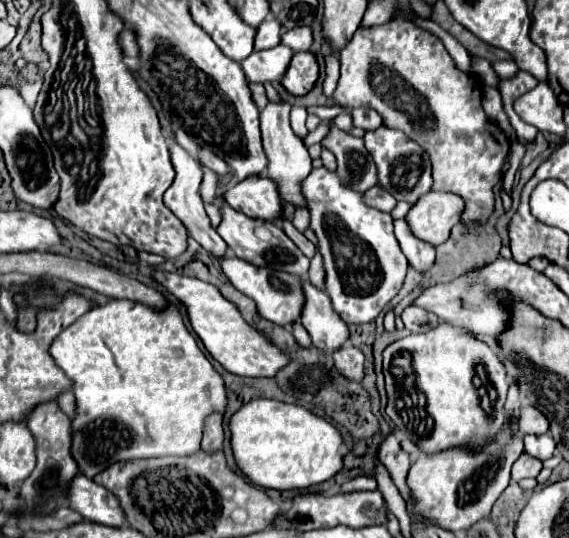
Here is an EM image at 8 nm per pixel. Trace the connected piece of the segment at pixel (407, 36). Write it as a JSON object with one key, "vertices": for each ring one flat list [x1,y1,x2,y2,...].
{"vertices":[[390,20,380,26,360,26,350,42,340,50,340,80,334,90,334,100,344,108,368,106,382,114,384,124,400,128,414,142,418,142,432,158,434,168,434,186,432,190,460,194,466,202,462,214,464,222,484,222,494,210,494,192,492,188,500,182,500,168,504,156,510,148,506,134,494,124,488,122,480,102,482,92,480,84,460,70,456,70,450,54,446,52,440,38,414,26,408,20]]}

